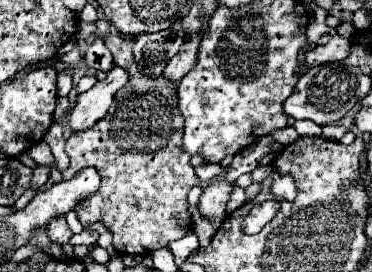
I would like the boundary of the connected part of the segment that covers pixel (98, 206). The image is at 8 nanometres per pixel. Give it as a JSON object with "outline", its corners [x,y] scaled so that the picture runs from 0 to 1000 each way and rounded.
{"outline":[[[296,132],[285,140],[285,169],[306,206],[306,235],[323,250],[344,250],[349,294],[317,338],[301,397],[274,441],[263,441],[237,478],[199,485],[177,515],[177,566],[188,581],[188,610],[167,632],[167,647],[188,654],[215,618],[253,610],[274,647],[274,676],[263,706],[237,735],[226,735],[226,750],[204,772],[226,846],[242,846],[258,816],[269,816],[301,853],[306,912],[323,941],[403,934],[511,853],[516,809],[505,787],[505,706],[516,684],[538,676],[538,654],[527,647],[511,603],[511,566],[457,529],[457,507],[489,507],[489,463],[495,463],[495,434],[484,426],[478,382],[473,382],[473,309],[452,309],[441,287],[414,294],[387,279],[376,243],[355,213],[355,147],[328,132]]]}

